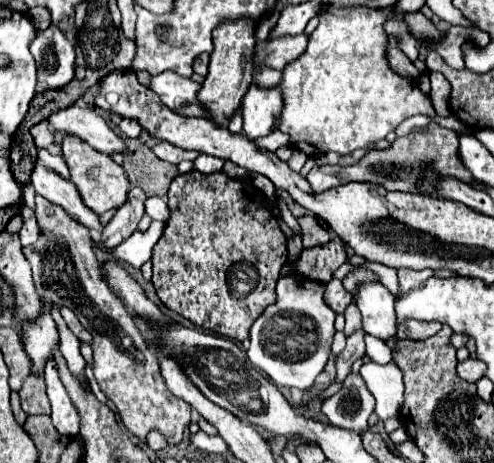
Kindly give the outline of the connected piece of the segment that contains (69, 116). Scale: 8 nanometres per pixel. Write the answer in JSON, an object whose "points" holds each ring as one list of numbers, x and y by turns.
{"points":[[77,104,59,110,47,118,49,128,55,132,65,132,69,136,77,136,83,142,87,142,91,148,103,152,103,154,113,154,113,152,123,152,125,144,123,140,109,128,109,124,95,114,89,108,79,108]]}

